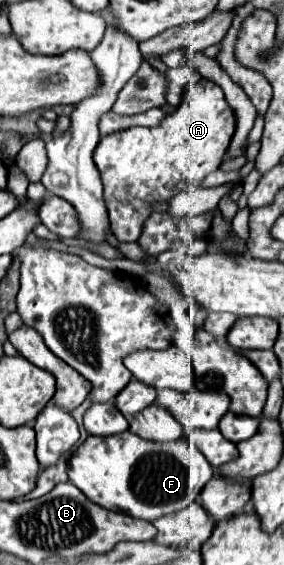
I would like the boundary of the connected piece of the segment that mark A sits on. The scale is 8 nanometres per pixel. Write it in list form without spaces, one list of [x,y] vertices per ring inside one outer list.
[[[202,78],[199,83],[185,87],[181,105],[173,113],[165,115],[157,127],[129,127],[103,137],[93,153],[93,159],[103,179],[103,199],[109,211],[113,235],[119,241],[137,241],[145,219],[151,215],[151,203],[169,201],[173,195],[183,191],[187,183],[195,181],[199,185],[205,175],[217,171],[235,133],[235,125],[235,113],[223,95],[223,89],[213,81]]]

